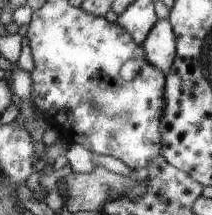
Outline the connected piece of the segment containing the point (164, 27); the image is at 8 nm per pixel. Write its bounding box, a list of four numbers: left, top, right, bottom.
[141,19,177,73]

